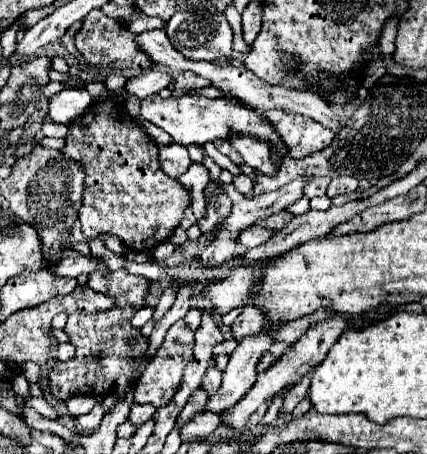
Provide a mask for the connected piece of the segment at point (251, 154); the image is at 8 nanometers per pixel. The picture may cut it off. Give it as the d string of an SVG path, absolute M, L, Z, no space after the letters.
M240 136L240 140L230 140L230 144L240 152L244 162L254 170L274 176L278 174L278 164L270 160L270 148L266 144L256 144L256 140L248 140L248 136Z

